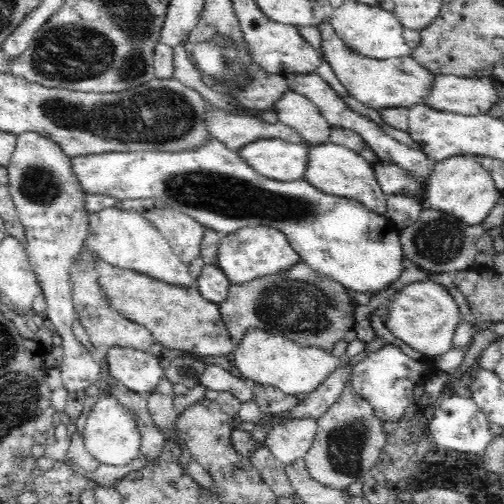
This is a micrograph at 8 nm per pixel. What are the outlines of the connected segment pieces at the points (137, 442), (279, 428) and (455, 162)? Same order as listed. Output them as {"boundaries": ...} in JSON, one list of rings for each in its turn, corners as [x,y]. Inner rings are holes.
{"boundaries":[[[[101,395],[88,414],[82,434],[88,453],[100,464],[124,466],[141,454],[141,435],[132,412],[113,397]]],[[[290,412],[278,415],[262,415],[258,425],[266,427],[265,447],[285,465],[305,458],[316,439],[318,420],[292,418]]],[[[456,155],[447,158],[445,161],[437,161],[431,165],[431,171],[426,188],[428,208],[452,215],[452,217],[456,217],[464,222],[465,225],[482,225],[501,197],[501,192],[496,189],[495,181],[474,157]]]]}

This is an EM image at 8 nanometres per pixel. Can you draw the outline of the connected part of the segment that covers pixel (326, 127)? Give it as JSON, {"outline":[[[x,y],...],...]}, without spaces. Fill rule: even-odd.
{"outline":[[[288,89],[272,108],[280,122],[297,130],[310,146],[329,142],[330,126],[320,109],[306,96]]]}

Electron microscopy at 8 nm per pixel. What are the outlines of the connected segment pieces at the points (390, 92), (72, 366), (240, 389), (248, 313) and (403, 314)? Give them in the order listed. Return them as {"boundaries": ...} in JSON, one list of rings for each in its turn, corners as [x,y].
{"boundaries":[[[[329,23],[319,26],[319,30],[322,33],[323,58],[331,64],[349,94],[362,104],[376,110],[394,107],[411,109],[419,104],[424,105],[430,96],[438,74],[422,66],[411,54],[385,59],[368,58],[344,43]]],[[[34,131],[17,135],[16,148],[6,168],[9,173],[6,188],[26,229],[25,251],[47,302],[45,312],[63,341],[60,364],[64,387],[69,392],[75,392],[98,385],[102,378],[99,358],[92,356],[72,331],[77,314],[72,304],[72,285],[68,283],[72,260],[85,246],[89,232],[90,212],[85,201],[87,192],[74,173],[72,158],[57,142]]],[[[216,364],[206,366],[200,378],[199,386],[204,390],[214,390],[218,393],[230,392],[241,403],[248,403],[254,399],[253,388],[247,380],[237,378]]],[[[303,261],[276,274],[231,284],[226,300],[219,303],[223,321],[236,344],[240,344],[248,329],[255,328],[285,335],[302,346],[315,346],[328,352],[348,330],[352,330],[356,305],[357,300],[343,284],[316,272]]],[[[427,280],[405,285],[389,304],[384,323],[408,351],[427,359],[447,353],[453,347],[453,338],[462,319],[460,308],[448,294],[446,286]]]]}

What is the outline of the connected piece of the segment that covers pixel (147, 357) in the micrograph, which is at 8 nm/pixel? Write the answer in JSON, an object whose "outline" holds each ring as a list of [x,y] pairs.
{"outline":[[[112,347],[102,352],[106,356],[110,375],[119,384],[126,386],[130,391],[143,395],[152,394],[157,390],[162,378],[166,378],[166,370],[160,364],[160,357],[150,352],[133,348]]]}

